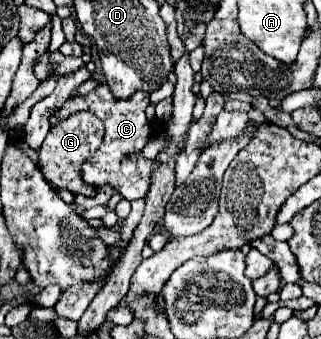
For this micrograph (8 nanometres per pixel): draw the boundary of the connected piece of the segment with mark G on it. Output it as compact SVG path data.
M78 111L70 119L54 125L54 129L50 129L50 133L46 135L42 149L38 151L44 179L50 181L52 185L68 189L72 193L82 193L82 195L94 197L96 189L90 189L90 185L86 185L78 177L78 165L82 165L82 161L86 157L90 157L90 153L94 153L94 149L98 149L98 145L102 143L102 137L104 137L102 121L94 113L88 113L88 111Z

